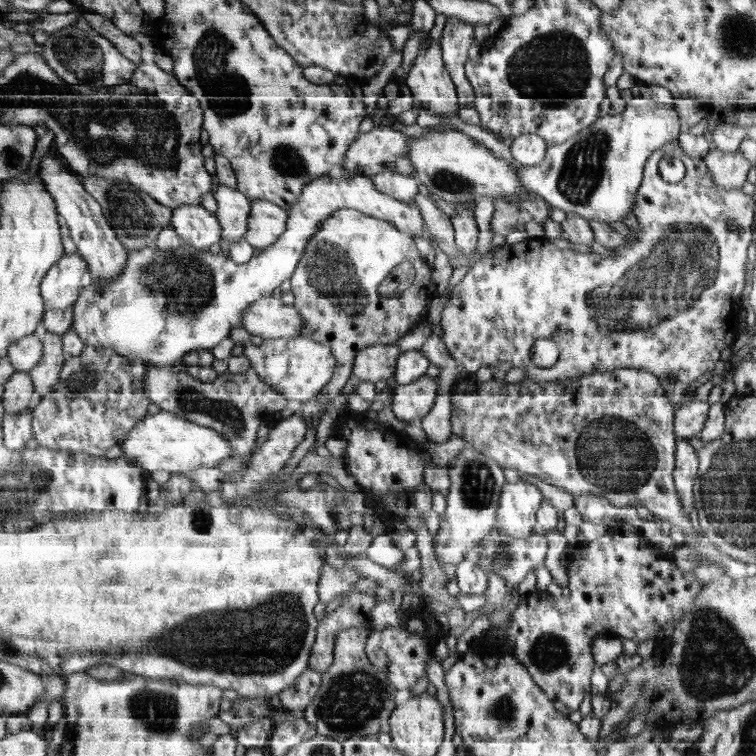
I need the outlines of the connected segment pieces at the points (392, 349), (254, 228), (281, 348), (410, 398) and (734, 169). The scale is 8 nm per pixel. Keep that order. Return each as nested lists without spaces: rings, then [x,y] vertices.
[[[371,346],[359,352],[357,362],[355,362],[355,380],[367,380],[367,382],[379,382],[379,380],[389,380],[391,376],[397,374],[399,358],[403,356],[403,350],[395,346]]]
[[[269,200],[253,202],[247,242],[257,250],[271,248],[287,232],[289,218],[291,218],[289,210],[281,208],[275,202],[269,202]]]
[[[303,336],[287,340],[263,340],[261,346],[245,340],[239,346],[243,348],[245,358],[249,358],[251,368],[257,370],[259,378],[263,378],[277,394],[285,396],[287,402],[299,402],[307,406],[313,398],[323,394],[337,370],[337,358],[333,354],[333,348]]]
[[[423,376],[421,380],[409,386],[397,386],[393,398],[393,412],[397,420],[405,424],[413,424],[415,420],[423,420],[435,408],[439,396],[439,378]]]
[[[709,150],[705,154],[705,164],[709,172],[713,174],[715,182],[723,188],[741,188],[741,184],[747,180],[747,172],[751,168],[749,160],[743,158],[739,150],[735,152],[721,152],[721,150]]]

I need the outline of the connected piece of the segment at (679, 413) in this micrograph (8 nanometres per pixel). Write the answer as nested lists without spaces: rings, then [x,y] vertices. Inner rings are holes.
[[[695,398],[677,406],[675,408],[675,436],[679,436],[681,440],[697,438],[707,418],[707,406],[709,406],[707,402],[699,402]]]

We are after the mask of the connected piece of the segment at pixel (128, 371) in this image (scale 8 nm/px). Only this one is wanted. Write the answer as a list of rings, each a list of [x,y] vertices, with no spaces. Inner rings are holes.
[[[87,346],[79,356],[67,354],[63,372],[59,376],[59,384],[55,384],[55,388],[51,388],[51,394],[47,394],[43,402],[35,406],[35,438],[41,446],[57,448],[59,452],[89,452],[93,456],[103,456],[105,450],[109,450],[111,446],[119,446],[127,438],[127,434],[139,424],[139,420],[149,416],[151,404],[153,402],[147,392],[145,376],[135,378],[131,360],[123,358],[113,348]]]

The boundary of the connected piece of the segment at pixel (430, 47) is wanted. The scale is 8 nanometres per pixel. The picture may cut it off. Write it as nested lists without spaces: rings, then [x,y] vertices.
[[[425,34],[425,38],[421,40],[419,44],[419,52],[411,64],[411,70],[407,74],[407,86],[413,94],[415,100],[421,100],[427,108],[435,110],[437,114],[451,114],[451,112],[457,112],[461,110],[459,106],[459,88],[447,68],[447,62],[445,62],[445,52],[443,52],[443,44],[441,40],[431,40],[429,34]]]

